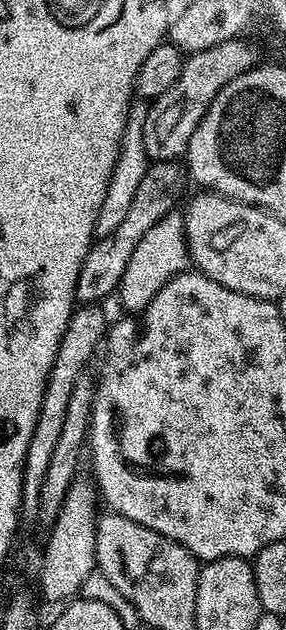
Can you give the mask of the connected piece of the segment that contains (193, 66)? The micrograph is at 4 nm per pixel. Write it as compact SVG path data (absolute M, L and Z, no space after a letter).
M245 38L228 40L184 57L179 78L175 78L171 90L149 104L149 113L143 122L143 150L150 161L177 162L184 157L189 149L191 134L195 134L203 114L207 114L219 90L258 63L257 52L247 41Z

